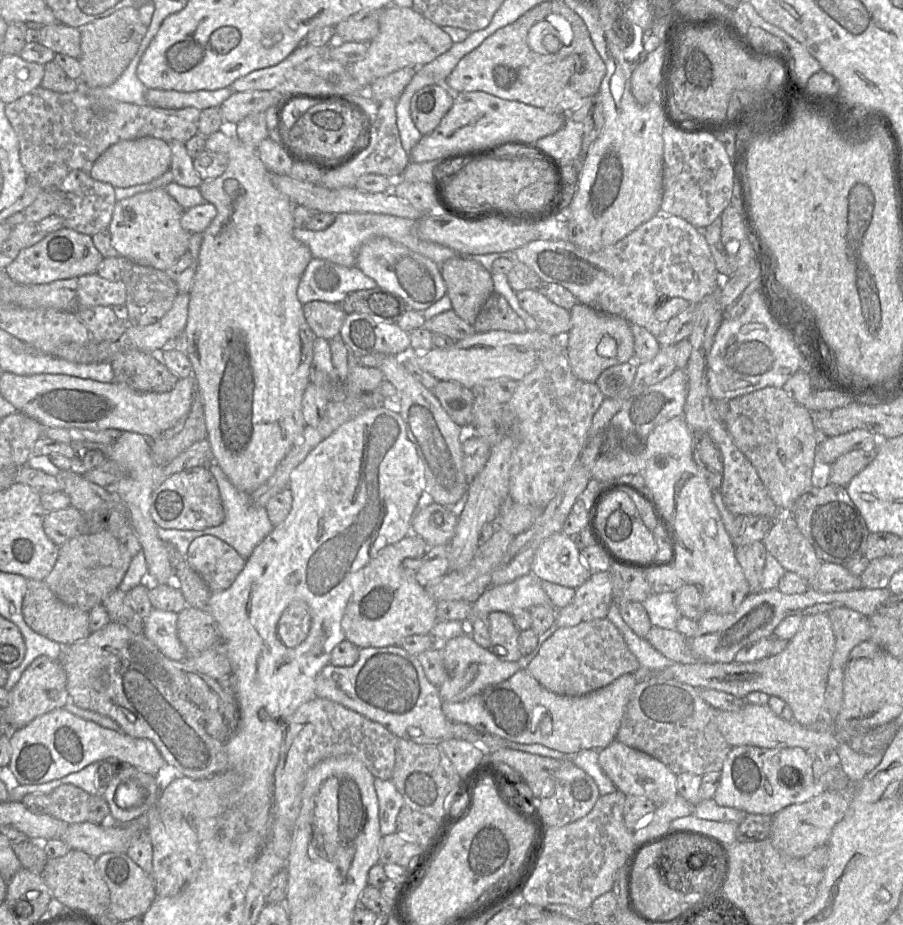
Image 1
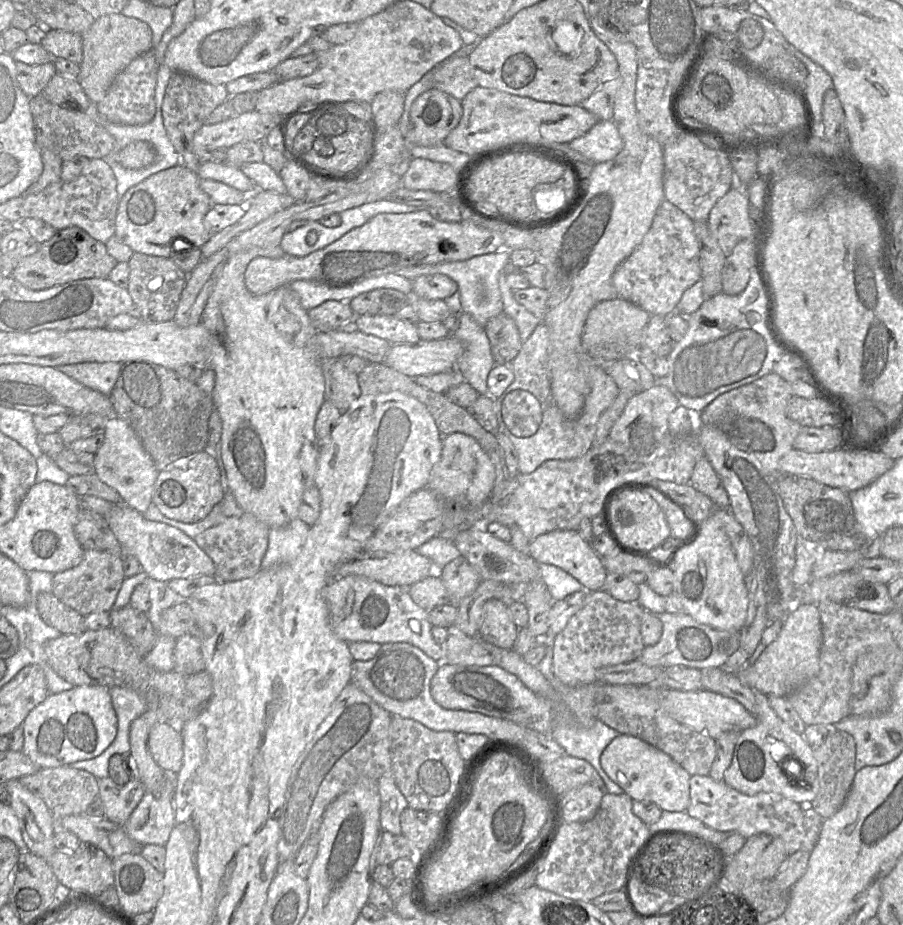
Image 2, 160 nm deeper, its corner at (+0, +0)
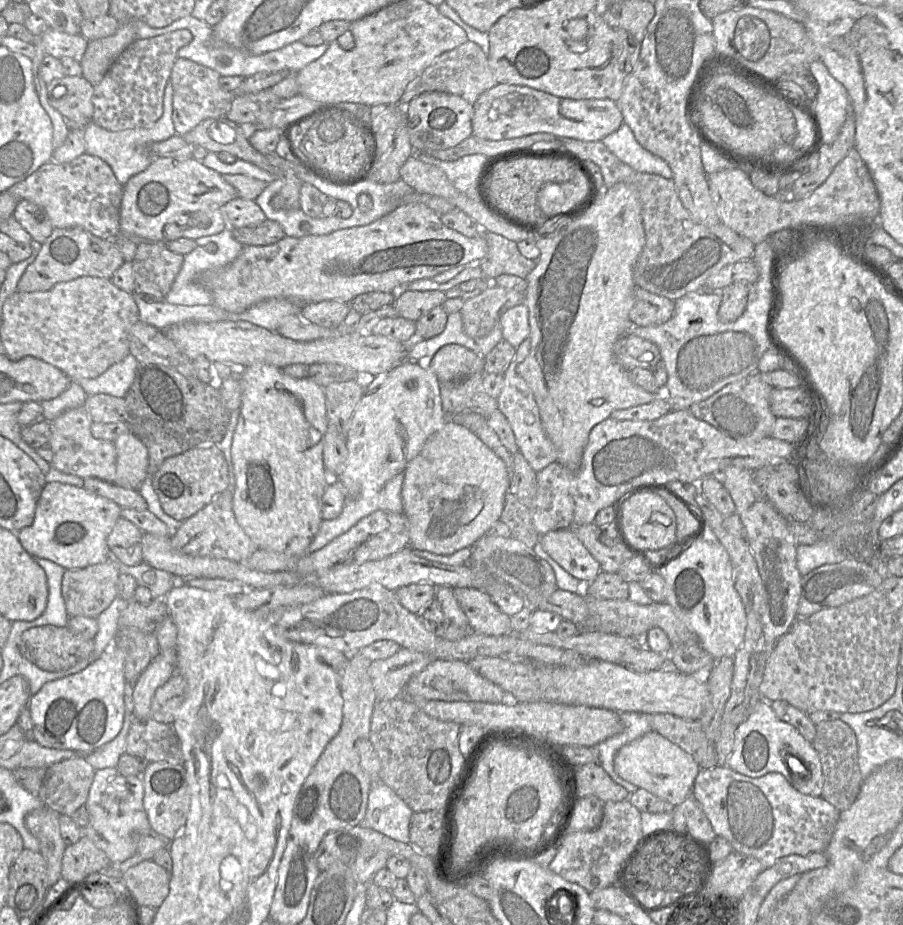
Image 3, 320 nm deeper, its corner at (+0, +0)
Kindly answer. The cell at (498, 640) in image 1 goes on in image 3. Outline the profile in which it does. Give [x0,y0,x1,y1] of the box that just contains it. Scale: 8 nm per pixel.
[454,588,511,636]

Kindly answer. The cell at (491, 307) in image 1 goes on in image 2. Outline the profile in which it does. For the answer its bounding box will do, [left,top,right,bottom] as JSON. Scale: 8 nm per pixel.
[483,313,523,365]

